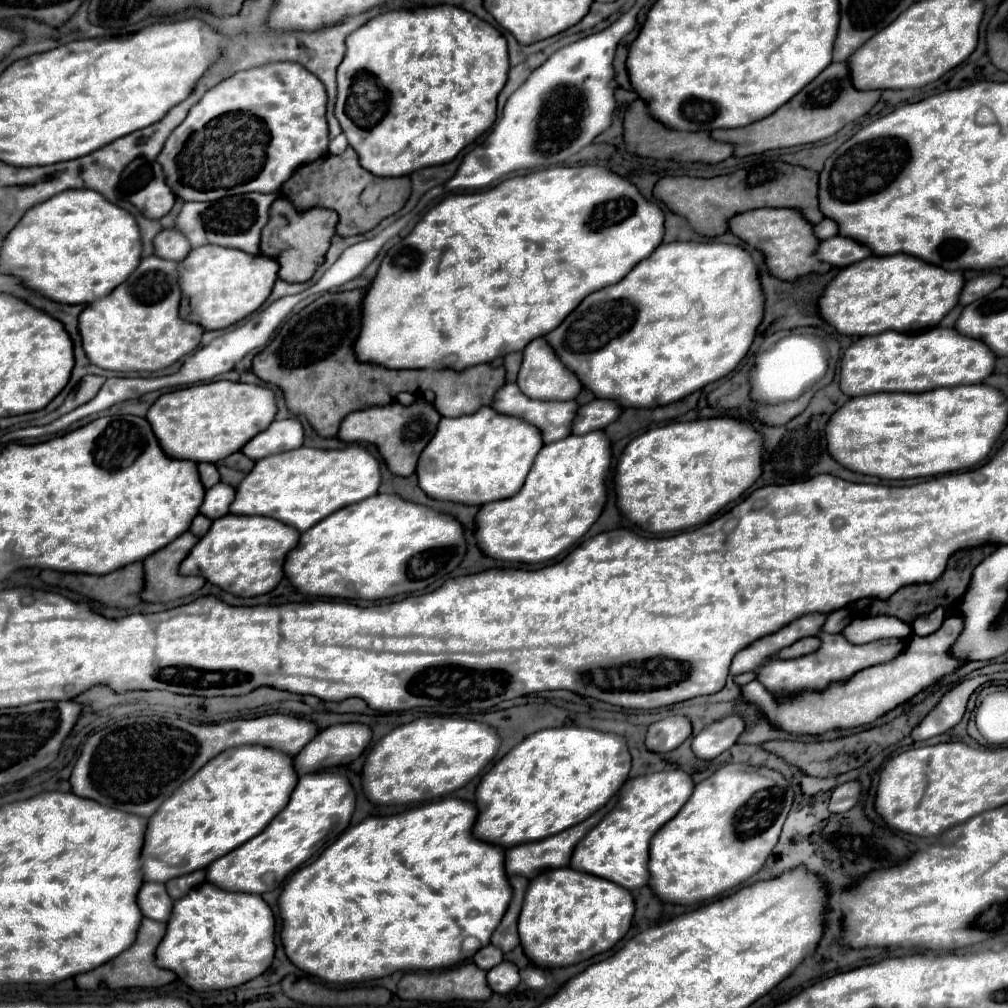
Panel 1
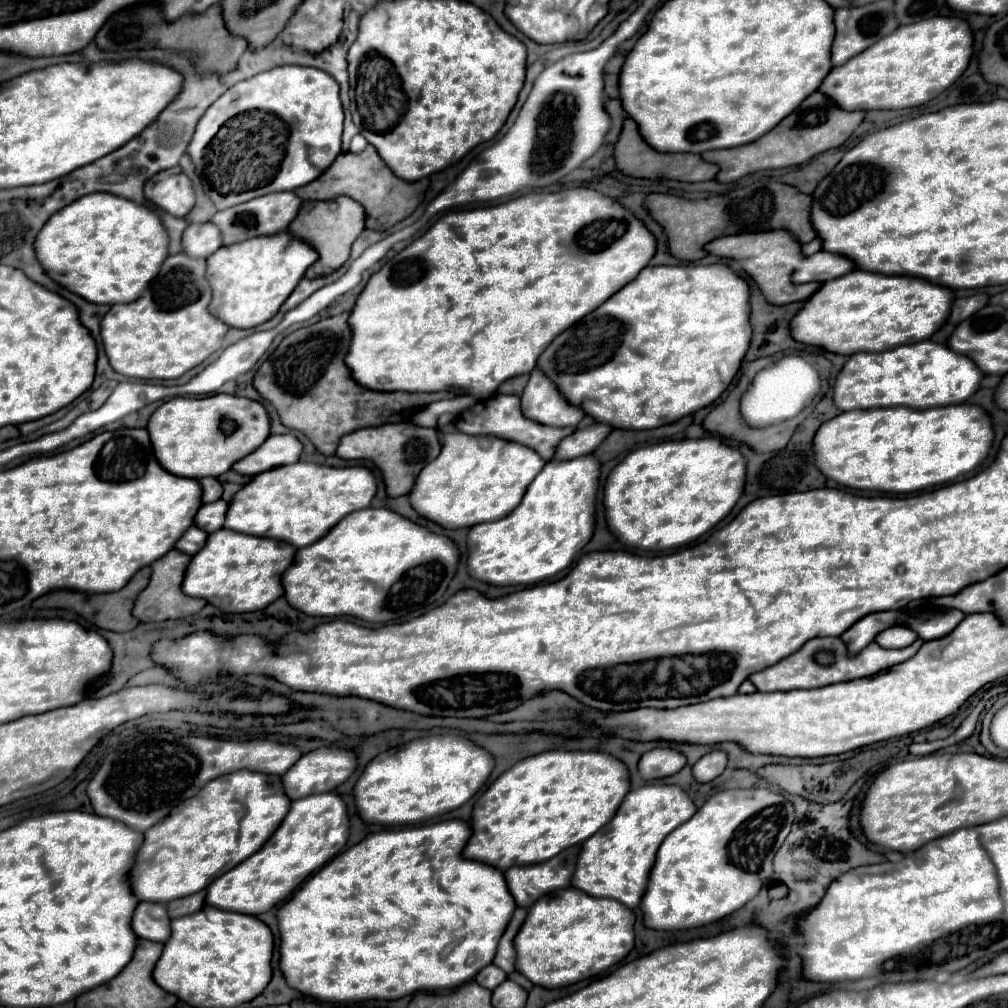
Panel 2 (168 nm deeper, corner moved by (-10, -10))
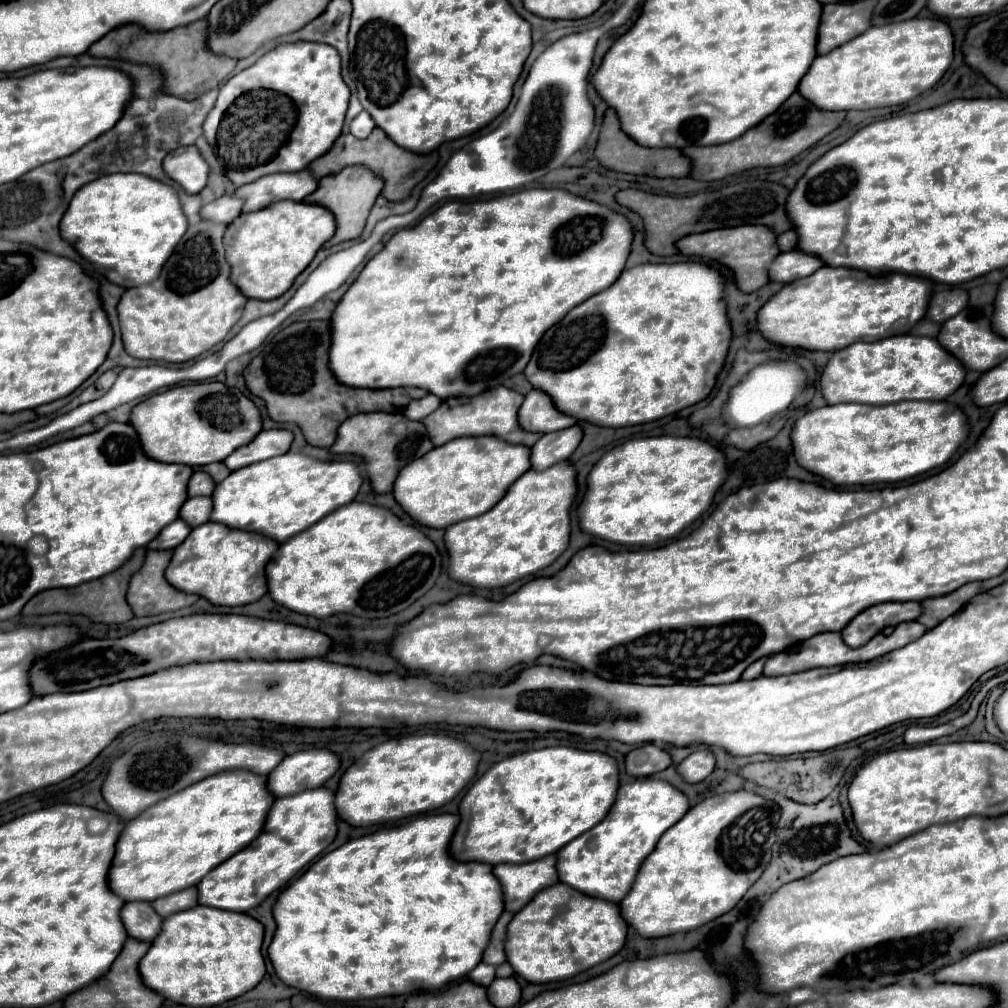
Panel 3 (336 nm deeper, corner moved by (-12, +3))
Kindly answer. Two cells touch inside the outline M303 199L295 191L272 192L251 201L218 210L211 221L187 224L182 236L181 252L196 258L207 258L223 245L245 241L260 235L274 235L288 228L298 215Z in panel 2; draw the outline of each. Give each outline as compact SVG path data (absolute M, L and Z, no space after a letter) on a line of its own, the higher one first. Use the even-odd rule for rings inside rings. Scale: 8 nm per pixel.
M295 191L272 192L262 195L251 201L229 207L229 209L218 210L211 222L220 228L223 245L230 245L245 241L260 235L274 235L288 228L293 219L298 215L303 199L296 195Z
M213 222L187 224L182 236L181 252L196 258L207 258L223 246L220 228Z

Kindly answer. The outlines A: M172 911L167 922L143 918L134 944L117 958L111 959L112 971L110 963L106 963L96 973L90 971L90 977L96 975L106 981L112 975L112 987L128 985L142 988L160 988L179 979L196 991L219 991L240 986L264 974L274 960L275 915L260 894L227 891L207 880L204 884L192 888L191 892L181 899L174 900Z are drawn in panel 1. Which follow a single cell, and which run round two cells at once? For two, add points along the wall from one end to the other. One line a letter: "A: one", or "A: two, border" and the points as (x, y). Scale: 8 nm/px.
A: two, border (167, 922), (163, 937), (155, 949), (154, 959), (159, 966), (168, 968), (178, 978)

